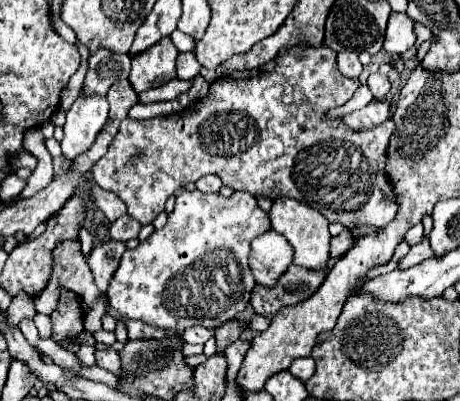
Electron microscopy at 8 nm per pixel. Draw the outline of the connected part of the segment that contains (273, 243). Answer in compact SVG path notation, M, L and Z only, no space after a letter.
M268 230L266 234L258 236L252 242L250 252L250 270L256 282L266 288L274 288L280 276L292 264L292 256L294 256L292 246L278 232Z

